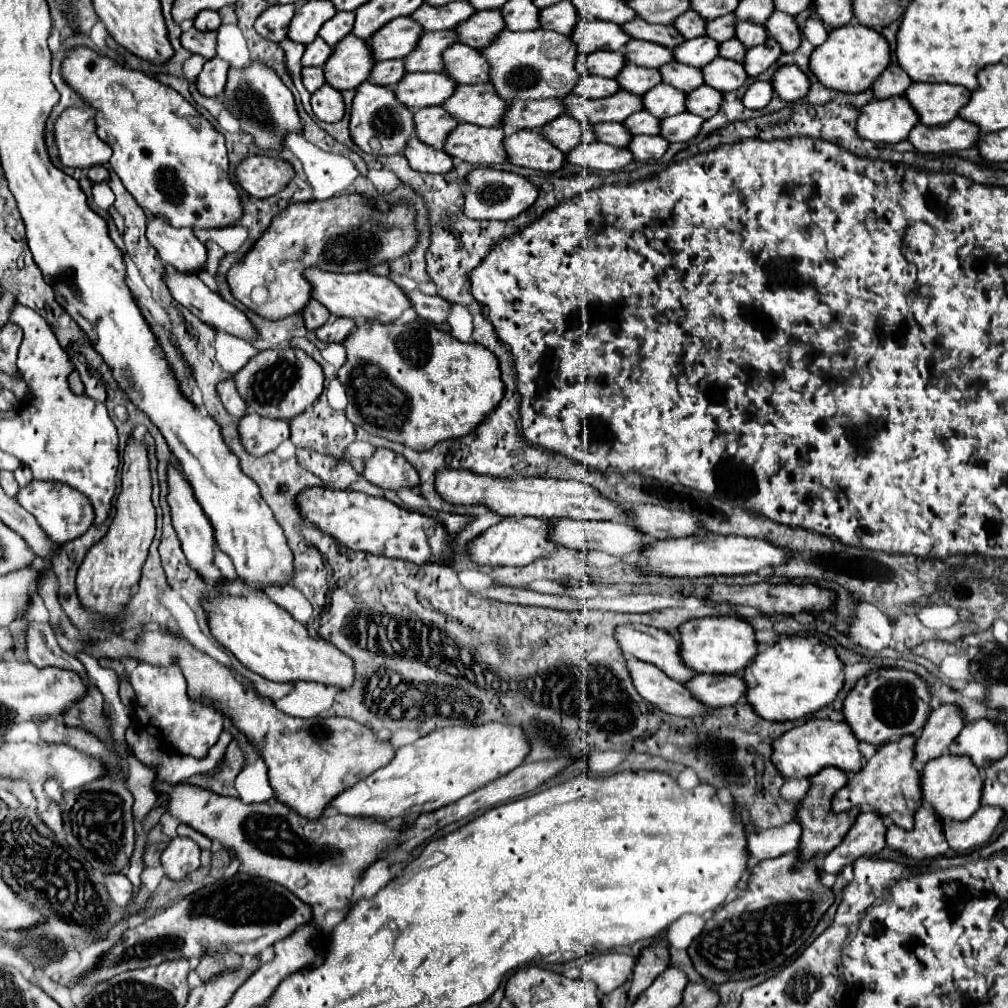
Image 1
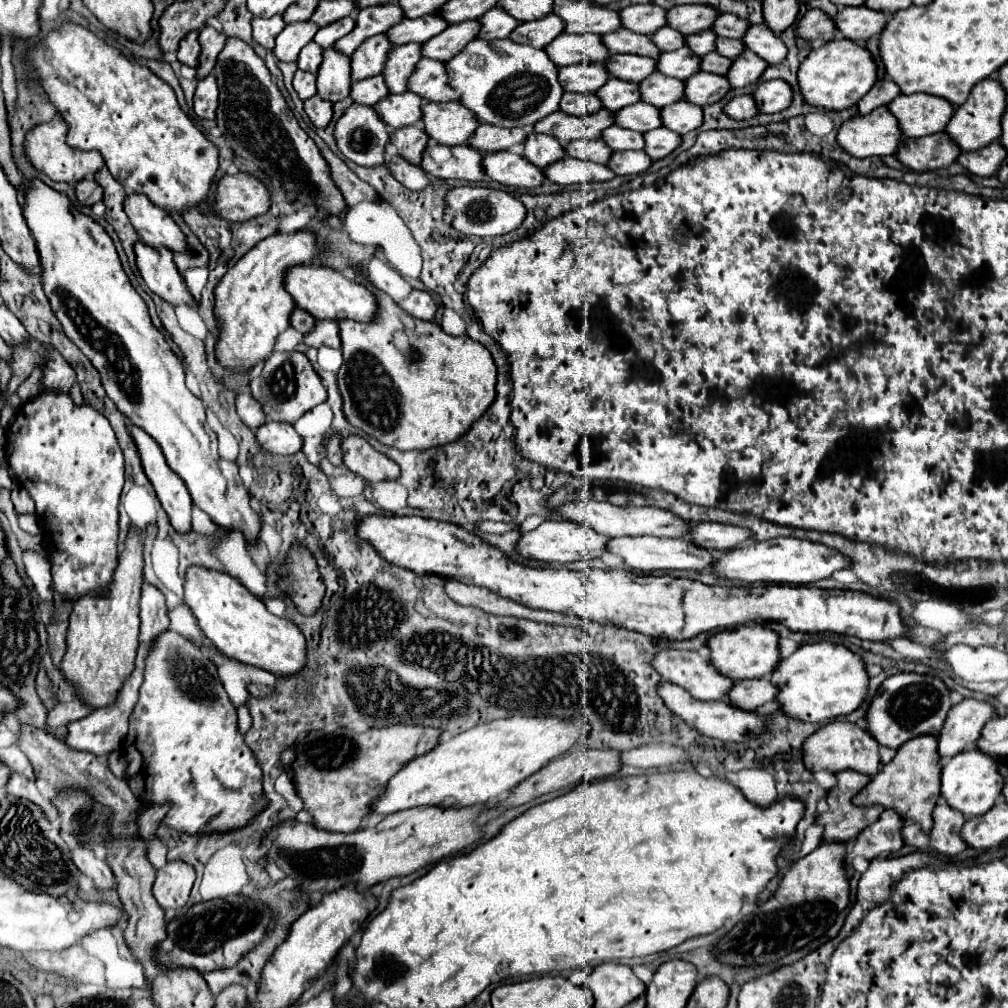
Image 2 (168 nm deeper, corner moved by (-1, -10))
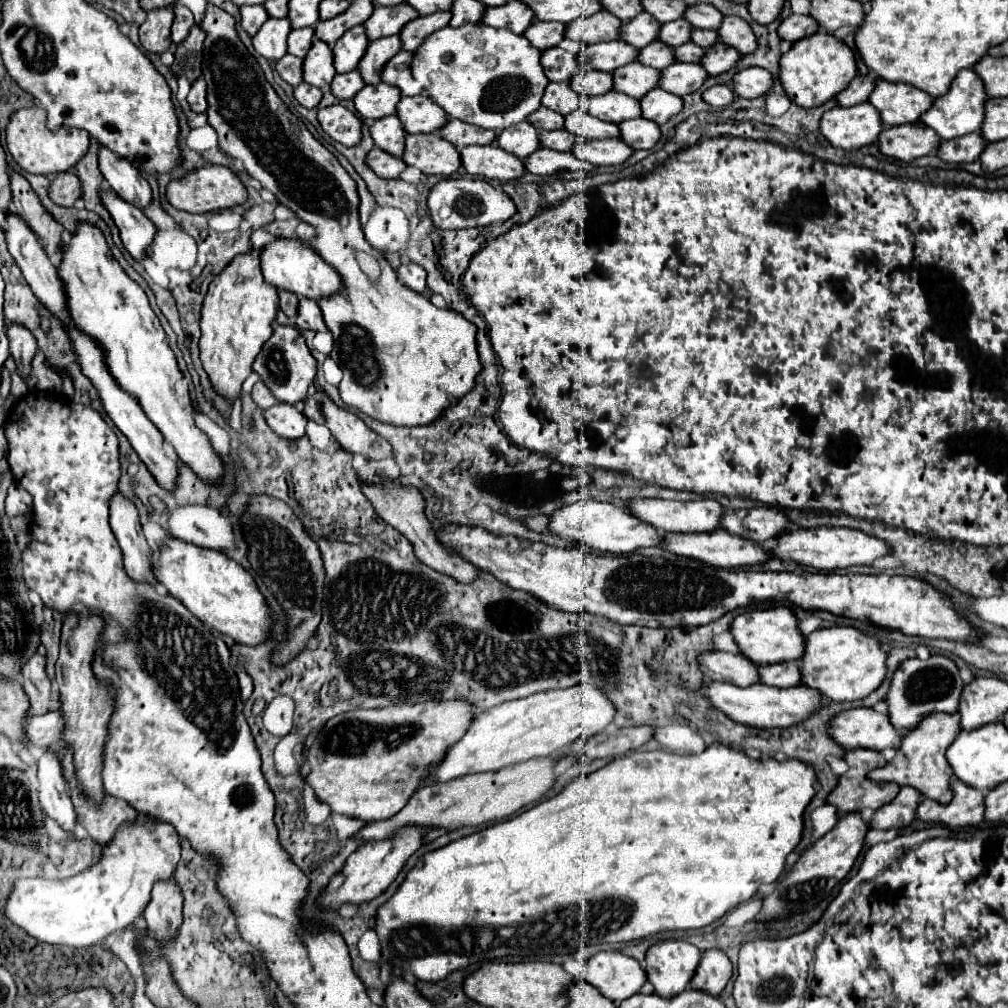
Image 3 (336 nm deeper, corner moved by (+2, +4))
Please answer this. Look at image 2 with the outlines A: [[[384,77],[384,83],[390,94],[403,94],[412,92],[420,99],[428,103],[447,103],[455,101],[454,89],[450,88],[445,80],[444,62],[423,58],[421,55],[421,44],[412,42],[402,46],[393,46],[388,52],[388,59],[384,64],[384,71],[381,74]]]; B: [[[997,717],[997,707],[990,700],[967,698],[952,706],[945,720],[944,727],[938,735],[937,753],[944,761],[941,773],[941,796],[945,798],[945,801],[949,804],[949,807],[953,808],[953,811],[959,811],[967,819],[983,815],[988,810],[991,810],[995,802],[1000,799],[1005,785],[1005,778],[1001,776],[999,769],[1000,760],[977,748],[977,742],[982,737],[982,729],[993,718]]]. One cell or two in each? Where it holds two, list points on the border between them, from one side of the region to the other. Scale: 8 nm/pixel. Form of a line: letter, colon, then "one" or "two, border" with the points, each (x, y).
A: two, border (422, 57), (412, 68), (411, 74), (407, 78), (407, 90)
B: two, border (976, 747), (964, 749), (958, 754), (946, 757), (943, 760)

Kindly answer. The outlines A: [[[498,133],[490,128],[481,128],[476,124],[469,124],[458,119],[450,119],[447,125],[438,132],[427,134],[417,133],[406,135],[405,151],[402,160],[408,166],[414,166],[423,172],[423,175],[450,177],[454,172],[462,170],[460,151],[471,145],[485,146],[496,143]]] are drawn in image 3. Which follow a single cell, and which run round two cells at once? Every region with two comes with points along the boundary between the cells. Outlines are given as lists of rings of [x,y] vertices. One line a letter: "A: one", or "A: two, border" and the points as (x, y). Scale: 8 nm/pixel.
A: two, border (439, 131), (440, 135), (459, 151)

